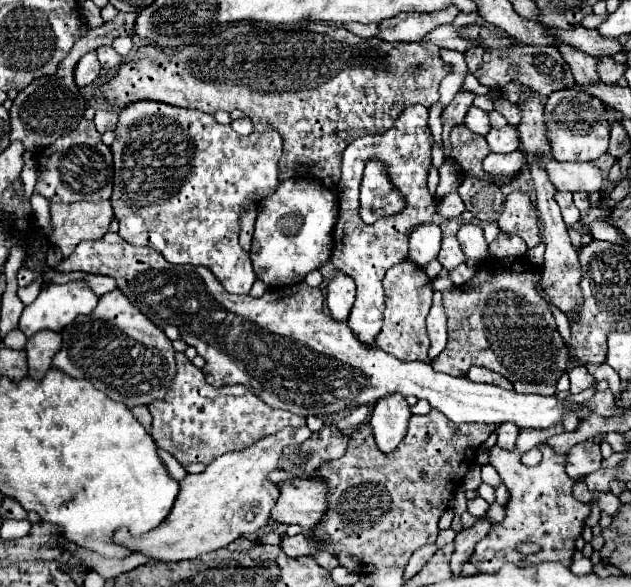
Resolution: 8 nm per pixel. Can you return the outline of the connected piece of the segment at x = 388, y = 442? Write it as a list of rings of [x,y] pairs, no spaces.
[[[401,394],[379,398],[377,406],[381,406],[381,450],[387,454],[393,452],[395,446],[403,440],[411,412]]]

